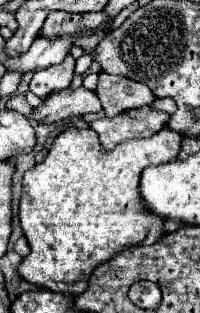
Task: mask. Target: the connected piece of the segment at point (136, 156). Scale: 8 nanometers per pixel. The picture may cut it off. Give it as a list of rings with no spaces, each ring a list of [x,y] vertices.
[[[68,128],[58,134],[46,158],[30,168],[22,178],[24,190],[20,198],[20,224],[30,246],[30,254],[20,262],[18,274],[30,284],[76,296],[84,292],[84,288],[88,286],[88,276],[98,264],[110,260],[124,248],[154,244],[156,240],[160,240],[164,220],[158,220],[158,216],[150,216],[150,212],[142,208],[142,200],[138,200],[138,180],[140,172],[146,166],[174,160],[180,150],[180,140],[182,136],[178,136],[176,132],[162,128],[150,138],[124,140],[108,152],[100,146],[96,132],[90,128]]]

